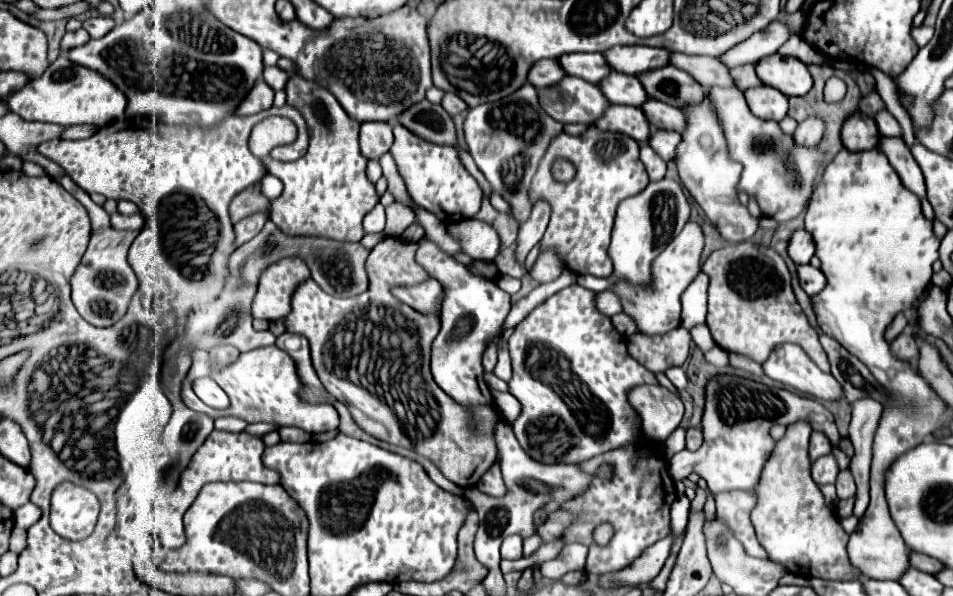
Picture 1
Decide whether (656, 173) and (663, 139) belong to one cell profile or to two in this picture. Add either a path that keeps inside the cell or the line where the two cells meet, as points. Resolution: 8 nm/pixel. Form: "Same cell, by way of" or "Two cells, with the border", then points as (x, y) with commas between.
Two cells, with the border (647, 142), (651, 149), (667, 163)

